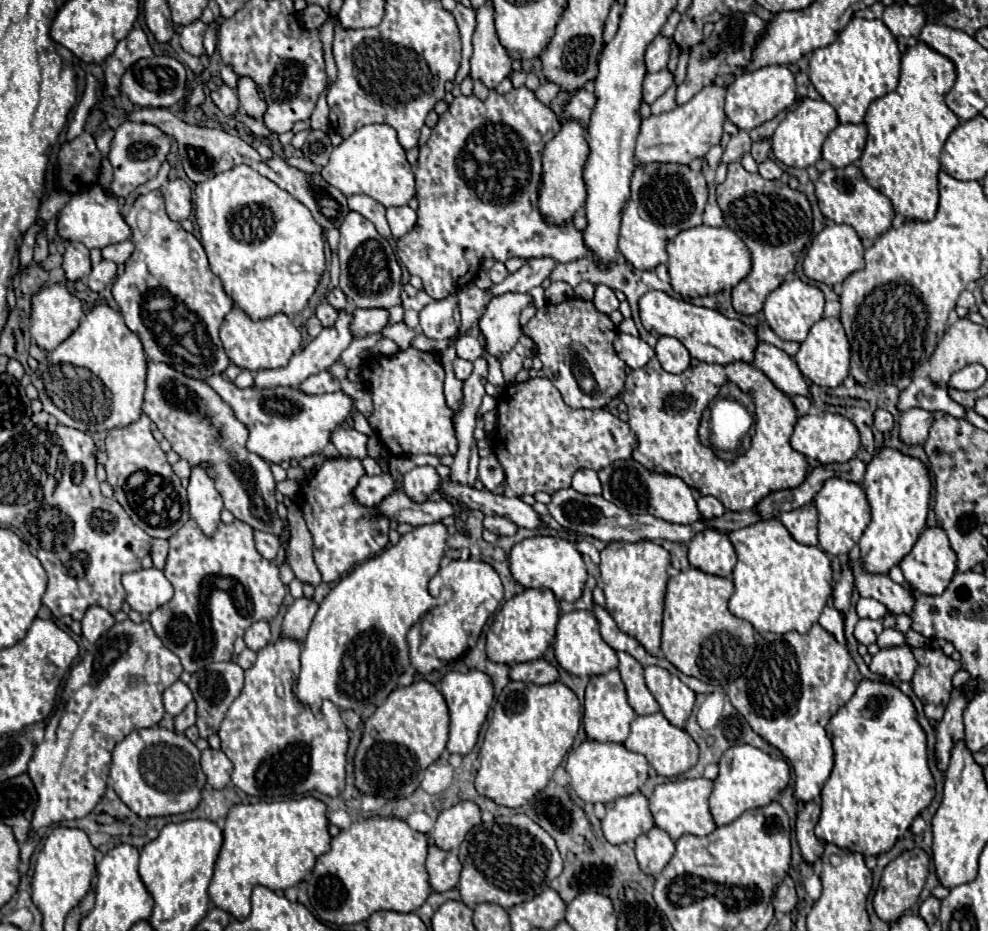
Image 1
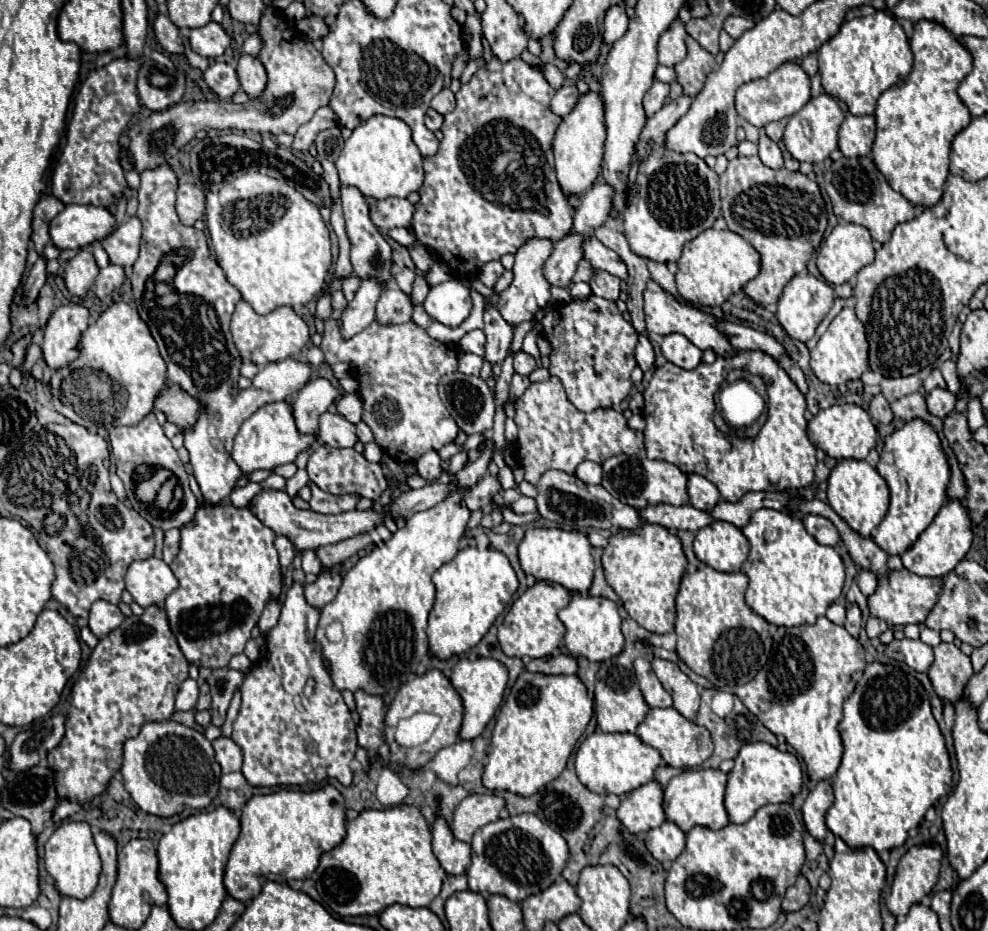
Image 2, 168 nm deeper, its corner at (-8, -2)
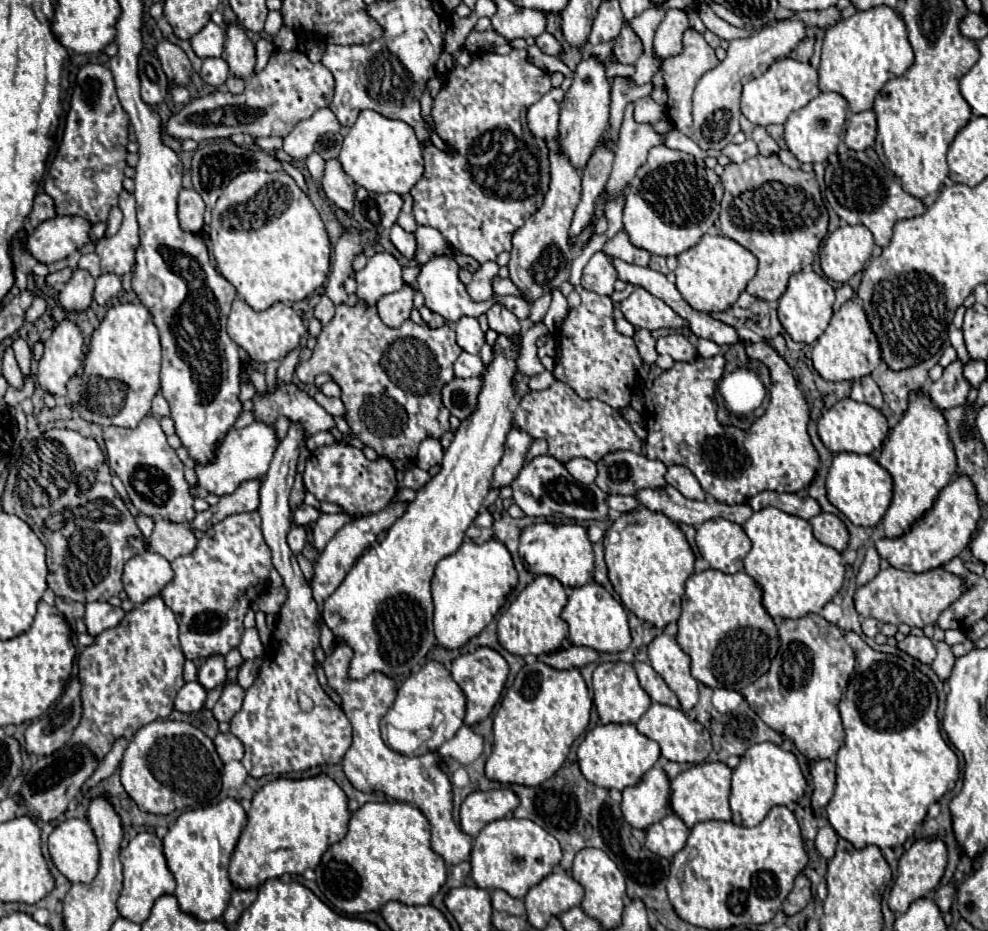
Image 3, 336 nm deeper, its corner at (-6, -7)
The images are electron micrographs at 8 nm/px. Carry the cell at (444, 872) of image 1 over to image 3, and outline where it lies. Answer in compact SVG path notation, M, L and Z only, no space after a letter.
M336 641L334 651L320 663L326 673L328 687L334 689L342 701L342 711L354 727L354 741L346 755L342 757L342 769L352 787L364 793L380 791L392 799L412 803L418 807L432 829L432 849L444 857L448 865L456 865L470 857L472 837L462 833L462 829L452 819L452 783L442 769L442 757L438 751L424 753L420 757L406 757L392 751L380 737L380 719L386 715L388 705L396 699L396 683L384 673L374 673L364 679L350 679L348 665L352 659L352 649L344 641Z

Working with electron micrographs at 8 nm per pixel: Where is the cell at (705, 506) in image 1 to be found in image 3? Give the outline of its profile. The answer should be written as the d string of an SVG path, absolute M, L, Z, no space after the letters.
M670 465L666 471L666 483L676 487L684 497L688 499L696 499L702 501L704 499L704 491L698 483L698 479L690 473L690 469L682 467L682 465Z

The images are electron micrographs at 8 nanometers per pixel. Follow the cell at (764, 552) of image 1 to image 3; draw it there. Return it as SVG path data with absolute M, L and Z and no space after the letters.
M764 507L742 527L752 541L744 569L762 587L762 603L772 617L800 619L808 613L820 613L842 587L844 565L840 553L834 547L822 545L812 535L812 525L806 519L788 515L776 507Z

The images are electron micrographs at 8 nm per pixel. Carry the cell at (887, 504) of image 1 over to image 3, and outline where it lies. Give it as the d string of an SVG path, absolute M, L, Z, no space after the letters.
M920 389L910 393L910 405L900 423L890 431L890 437L884 441L878 463L888 469L894 479L894 497L882 519L884 533L886 537L900 537L934 505L942 485L948 485L956 475L956 455L948 437L948 423L942 411L934 407L930 397Z

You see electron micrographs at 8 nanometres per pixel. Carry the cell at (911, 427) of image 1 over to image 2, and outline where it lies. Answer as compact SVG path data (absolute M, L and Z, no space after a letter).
M940 388L932 390L926 398L928 412L938 418L946 418L954 410L954 404L956 404L956 396L950 394L948 390L940 390Z

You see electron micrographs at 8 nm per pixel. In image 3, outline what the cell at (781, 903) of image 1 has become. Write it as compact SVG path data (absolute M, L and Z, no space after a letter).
M800 873L800 875L796 877L796 885L794 885L794 889L792 889L790 895L786 897L786 901L782 903L782 909L784 909L786 915L794 915L794 913L802 911L802 909L808 905L810 899L812 899L810 879L808 879L804 873Z

